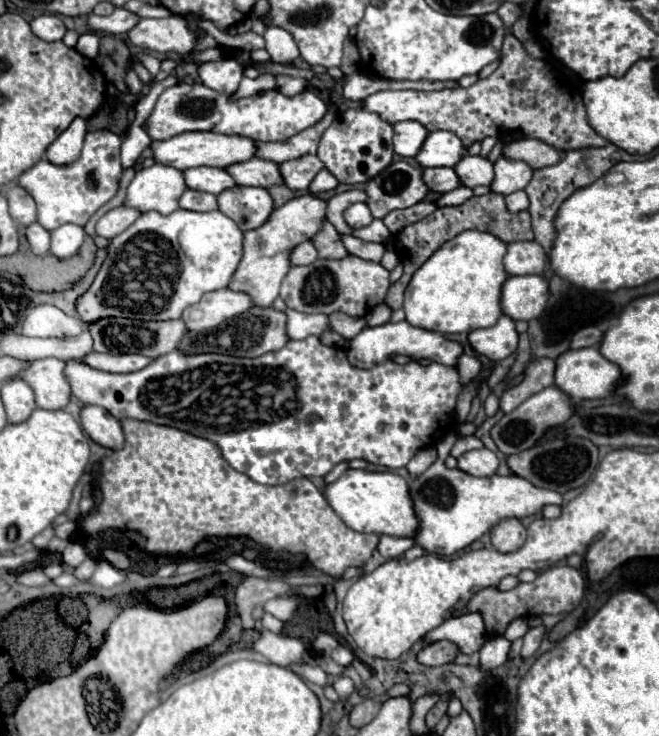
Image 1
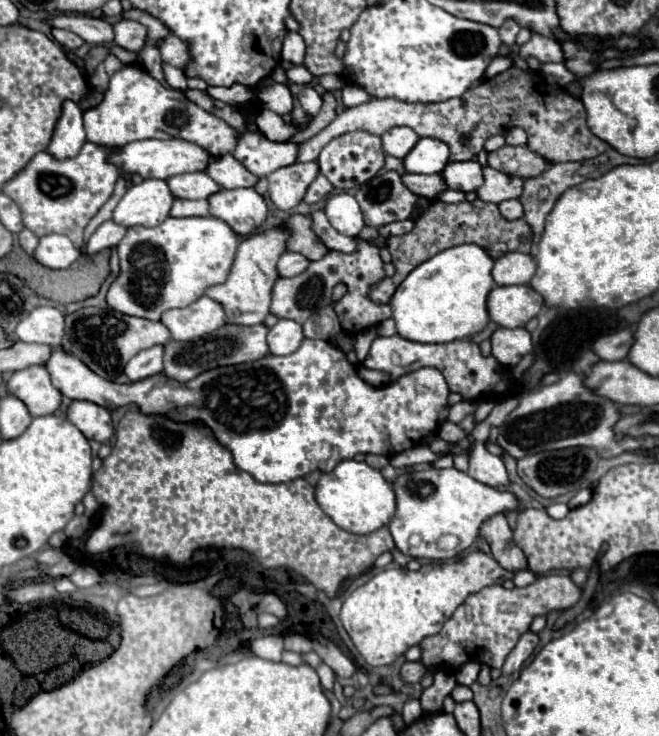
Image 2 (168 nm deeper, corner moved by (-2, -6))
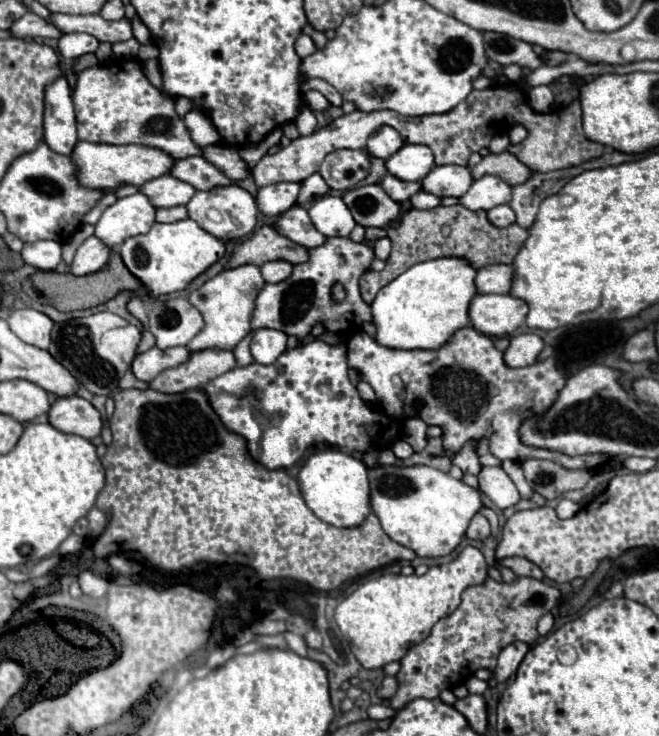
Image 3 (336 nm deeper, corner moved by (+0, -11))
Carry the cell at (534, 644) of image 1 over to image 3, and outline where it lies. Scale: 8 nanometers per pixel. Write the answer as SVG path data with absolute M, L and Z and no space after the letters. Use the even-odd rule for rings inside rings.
M514 642L510 646L506 646L500 656L498 656L498 666L494 670L494 676L498 682L506 682L508 678L512 678L520 666L520 662L524 660L526 652L530 650L528 644L524 642Z

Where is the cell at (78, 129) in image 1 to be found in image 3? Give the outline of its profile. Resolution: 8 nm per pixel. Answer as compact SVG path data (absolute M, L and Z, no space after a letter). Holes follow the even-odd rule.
M58 78L46 88L44 98L44 142L50 150L70 156L78 140L77 121L70 86L66 78Z

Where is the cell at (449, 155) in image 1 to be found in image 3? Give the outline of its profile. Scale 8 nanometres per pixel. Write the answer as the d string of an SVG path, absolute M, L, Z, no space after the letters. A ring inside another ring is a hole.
M404 144L386 160L388 172L400 180L424 180L434 166L434 154L422 144Z

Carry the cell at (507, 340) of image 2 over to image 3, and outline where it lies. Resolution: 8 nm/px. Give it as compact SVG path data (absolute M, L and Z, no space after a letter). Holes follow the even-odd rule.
M532 332L518 334L510 338L510 346L504 350L504 362L510 368L524 368L536 362L540 350L544 348L542 338Z

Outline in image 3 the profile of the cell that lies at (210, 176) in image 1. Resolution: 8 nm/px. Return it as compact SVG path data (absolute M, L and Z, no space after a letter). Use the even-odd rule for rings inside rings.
M170 174L146 182L140 190L150 198L150 202L156 208L172 208L172 206L188 204L190 198L196 194L194 186L174 178Z

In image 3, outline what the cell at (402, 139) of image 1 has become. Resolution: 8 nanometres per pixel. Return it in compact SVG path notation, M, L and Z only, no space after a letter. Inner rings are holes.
M382 126L378 128L370 138L368 138L368 146L366 150L376 156L376 158L382 158L382 160L388 160L392 154L396 154L400 148L404 146L404 140L402 136L390 128L390 126Z

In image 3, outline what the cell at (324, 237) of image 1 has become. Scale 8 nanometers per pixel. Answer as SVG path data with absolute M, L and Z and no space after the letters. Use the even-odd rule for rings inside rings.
M270 224L270 226L258 228L252 234L252 238L238 244L228 266L232 268L246 262L262 266L264 262L270 262L270 260L288 260L292 264L302 264L308 260L308 248L294 244Z

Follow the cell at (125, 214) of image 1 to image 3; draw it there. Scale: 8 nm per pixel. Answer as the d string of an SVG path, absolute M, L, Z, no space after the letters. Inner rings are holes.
M90 236L76 252L74 260L72 260L72 268L70 272L74 276L86 276L86 274L92 274L92 272L98 272L106 262L108 262L108 256L110 256L112 248L108 244L104 244L100 238L96 236Z

